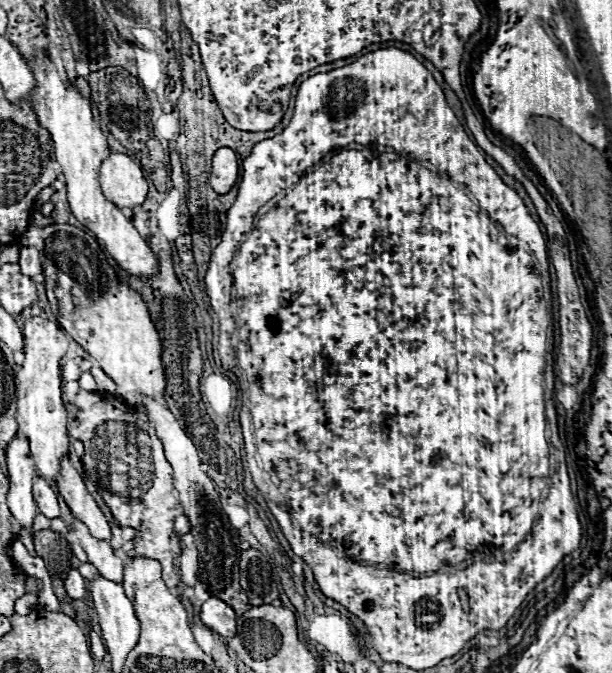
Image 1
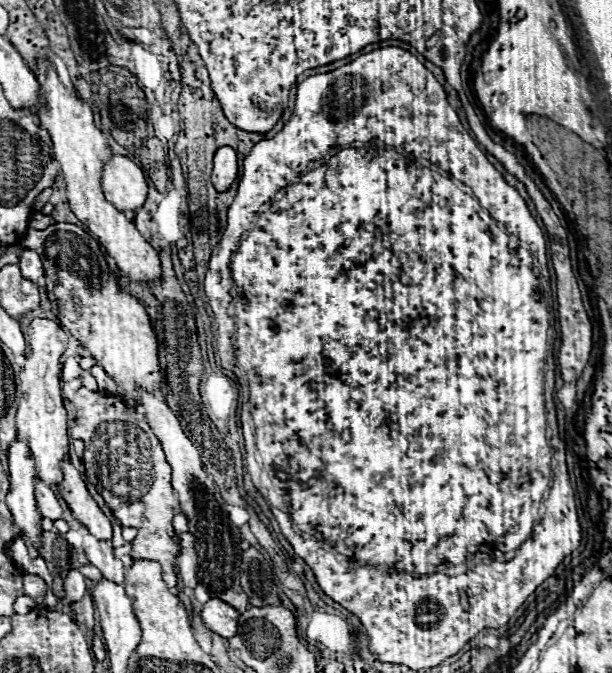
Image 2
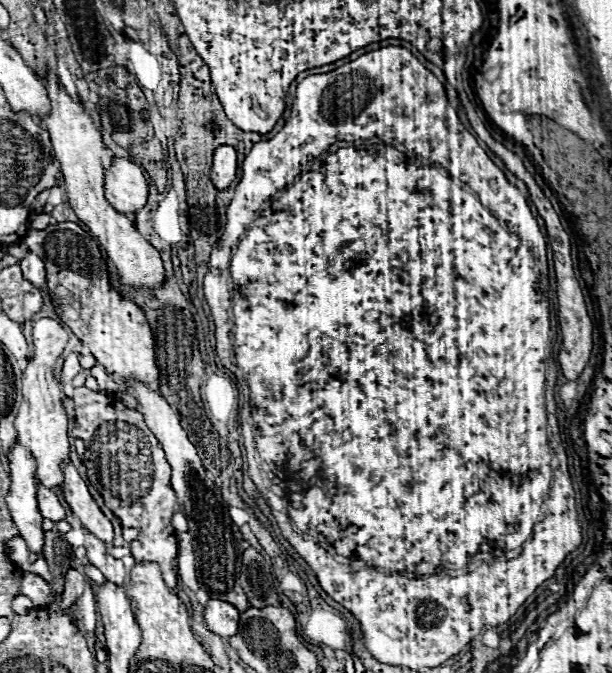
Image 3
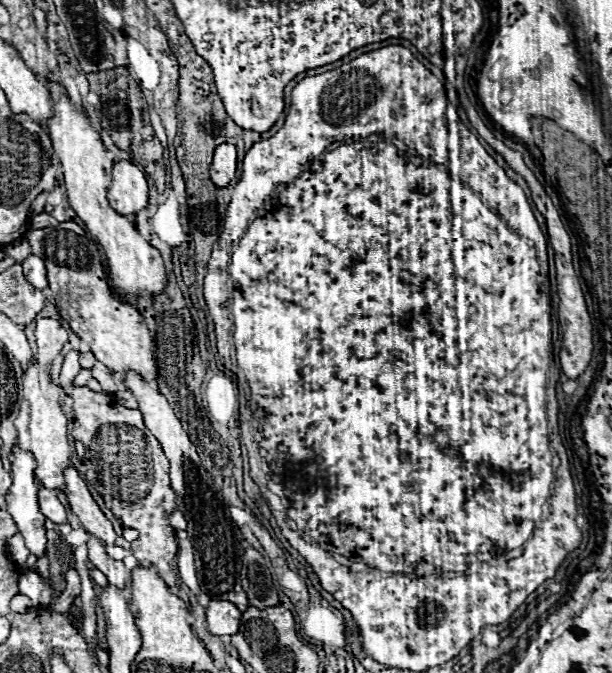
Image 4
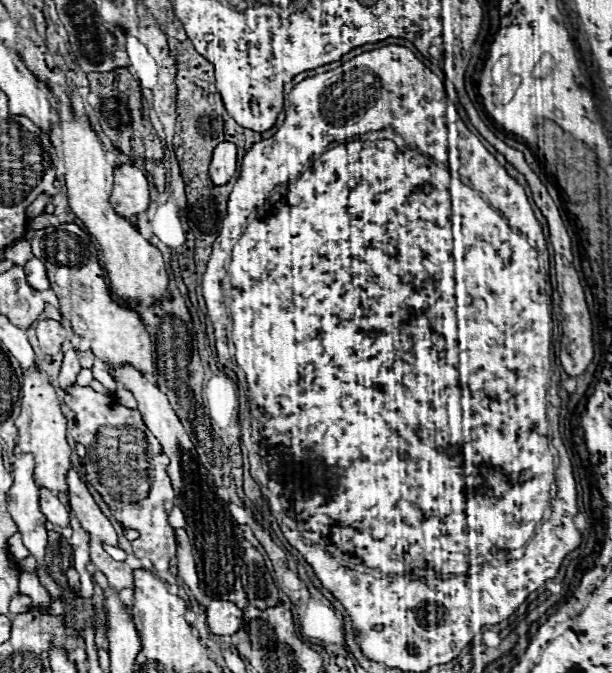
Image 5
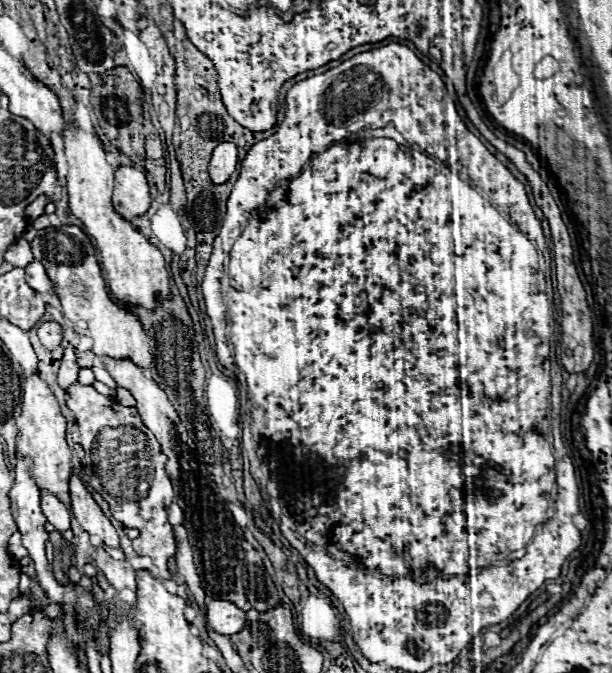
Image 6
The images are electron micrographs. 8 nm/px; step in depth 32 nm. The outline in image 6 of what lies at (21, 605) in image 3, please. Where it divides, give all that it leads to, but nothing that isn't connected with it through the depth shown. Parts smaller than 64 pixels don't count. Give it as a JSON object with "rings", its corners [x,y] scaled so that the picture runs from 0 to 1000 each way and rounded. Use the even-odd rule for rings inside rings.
{"rings":[[[29,886],[29,889],[23,889],[23,892],[16,895],[16,906],[13,906],[13,918],[16,918],[16,924],[23,924],[26,918],[33,918],[36,912],[46,912],[46,909],[52,906],[49,897],[52,897],[52,895],[49,895],[42,886]]]}

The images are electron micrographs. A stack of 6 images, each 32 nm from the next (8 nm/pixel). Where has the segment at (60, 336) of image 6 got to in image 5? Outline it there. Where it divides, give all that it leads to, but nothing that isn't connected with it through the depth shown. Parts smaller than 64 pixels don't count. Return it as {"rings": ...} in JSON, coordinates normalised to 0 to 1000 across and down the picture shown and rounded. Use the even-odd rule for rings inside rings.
{"rings":[[[62,475],[59,499],[62,499],[65,520],[75,529],[88,529],[101,517],[101,511],[108,505],[108,490],[92,475]]]}

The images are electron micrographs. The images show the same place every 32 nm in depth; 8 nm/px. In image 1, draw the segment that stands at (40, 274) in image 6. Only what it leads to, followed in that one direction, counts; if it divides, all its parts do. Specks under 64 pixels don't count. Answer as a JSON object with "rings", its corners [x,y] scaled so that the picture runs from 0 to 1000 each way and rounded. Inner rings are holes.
{"rings":[[[33,368],[33,398],[36,398],[36,407],[39,410],[62,410],[69,407],[69,398],[65,398],[65,383],[62,383],[62,371],[59,368]]]}

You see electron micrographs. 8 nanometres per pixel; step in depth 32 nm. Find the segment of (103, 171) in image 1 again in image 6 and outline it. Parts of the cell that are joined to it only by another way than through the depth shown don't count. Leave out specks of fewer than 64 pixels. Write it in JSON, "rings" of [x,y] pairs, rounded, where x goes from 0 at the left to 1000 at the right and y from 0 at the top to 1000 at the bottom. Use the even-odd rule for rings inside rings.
{"rings":[[[196,247],[190,253],[190,276],[183,288],[186,312],[206,327],[219,327],[242,312],[245,300],[248,294],[235,256],[216,247]]]}

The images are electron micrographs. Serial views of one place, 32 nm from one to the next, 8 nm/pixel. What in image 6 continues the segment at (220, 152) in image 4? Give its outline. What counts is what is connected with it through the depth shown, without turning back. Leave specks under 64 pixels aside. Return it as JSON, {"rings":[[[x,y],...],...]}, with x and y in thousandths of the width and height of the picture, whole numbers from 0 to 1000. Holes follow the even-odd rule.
{"rings":[[[363,211],[350,220],[346,226],[346,238],[343,238],[343,264],[350,273],[366,273],[376,267],[376,262],[386,256],[386,244],[389,244],[389,229],[386,229],[386,217],[376,211]]]}

